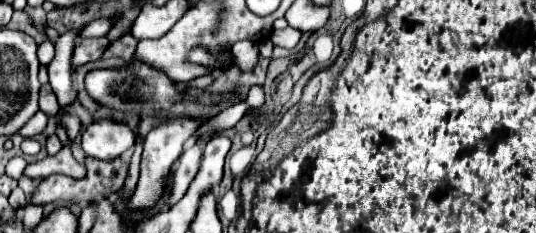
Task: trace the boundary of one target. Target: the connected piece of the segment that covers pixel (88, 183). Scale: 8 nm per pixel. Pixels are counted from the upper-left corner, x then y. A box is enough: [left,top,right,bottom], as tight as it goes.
[30,157,128,207]

